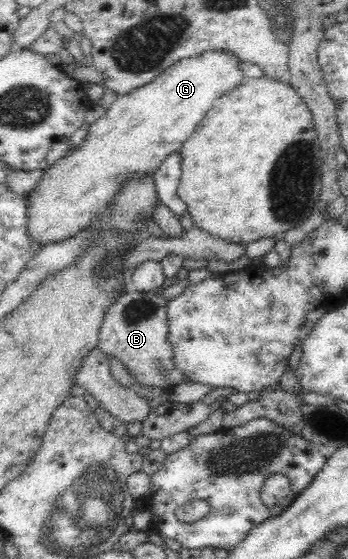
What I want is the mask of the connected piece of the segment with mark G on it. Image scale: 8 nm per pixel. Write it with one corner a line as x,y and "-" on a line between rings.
205,51
199,56
183,58
171,64
149,84
143,84
127,94
118,95
109,107
101,110
99,119
90,124
89,132
81,144
70,148
53,166
41,176
39,184
25,196
27,209
27,236
36,244
49,244
67,240
87,228
101,211
112,201
119,188
131,180
153,173
158,166
191,136
197,124
211,108
213,100
237,88
244,79
236,56
222,51

